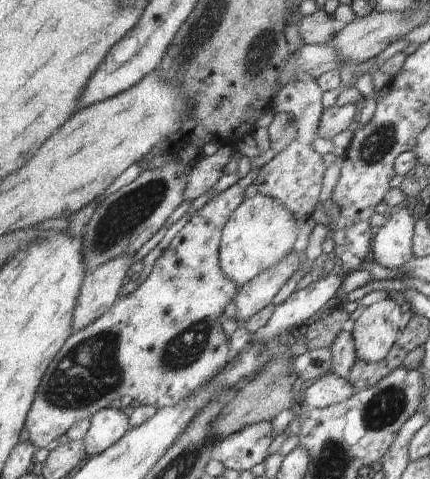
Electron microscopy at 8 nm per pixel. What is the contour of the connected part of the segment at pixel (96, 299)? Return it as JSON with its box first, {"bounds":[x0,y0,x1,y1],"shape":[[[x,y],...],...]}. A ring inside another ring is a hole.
{"bounds":[72,254,133,333],"shape":[[[124,254],[88,274],[80,290],[79,304],[72,322],[75,333],[88,328],[96,320],[100,320],[105,312],[111,310],[120,297],[124,278],[132,262],[133,254]]]}

